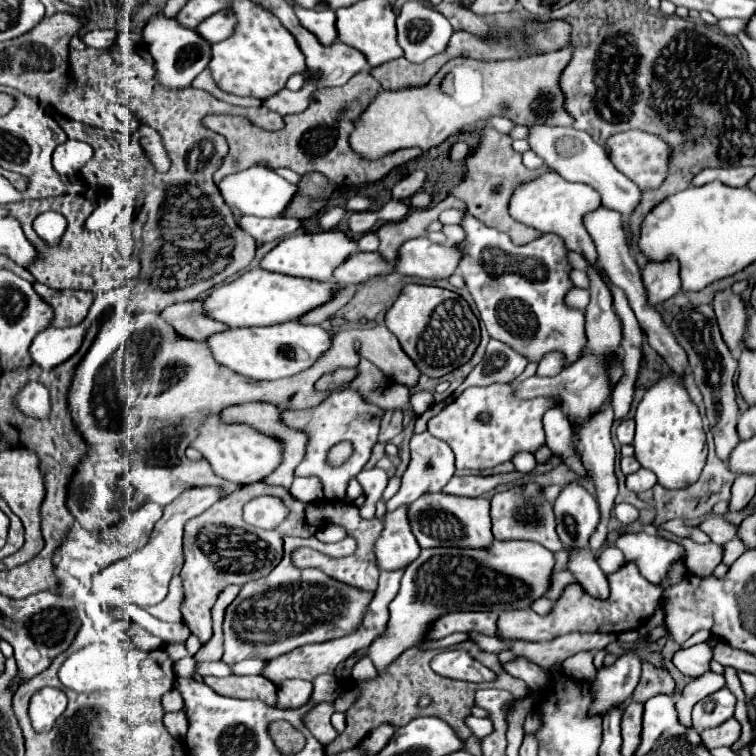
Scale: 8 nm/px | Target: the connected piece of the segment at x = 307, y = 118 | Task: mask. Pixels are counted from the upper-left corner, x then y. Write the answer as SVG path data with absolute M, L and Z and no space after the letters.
M364 69L356 73L342 87L322 87L316 93L312 93L308 109L298 115L286 115L284 129L280 131L256 129L250 121L244 121L242 117L230 117L230 115L206 117L204 125L224 135L230 147L222 167L214 175L214 181L218 183L222 177L248 169L256 165L258 161L266 161L272 169L288 167L296 171L298 175L318 171L326 175L330 183L344 185L344 187L358 187L358 185L382 179L394 167L418 157L420 149L400 149L400 153L392 153L388 157L382 157L380 161L364 161L356 157L352 149L348 149L348 133L352 133L352 119L358 117L364 111L364 107L368 107L368 101L372 101L378 89L380 89L380 83L372 77L368 69Z

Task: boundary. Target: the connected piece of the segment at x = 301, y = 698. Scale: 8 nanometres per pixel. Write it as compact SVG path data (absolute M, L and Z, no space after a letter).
M288 679L278 687L278 701L276 707L288 709L288 707L300 707L308 701L312 693L312 683L302 679Z

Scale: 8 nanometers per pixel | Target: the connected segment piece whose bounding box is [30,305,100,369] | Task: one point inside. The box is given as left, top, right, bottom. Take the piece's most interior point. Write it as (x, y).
(52, 346)

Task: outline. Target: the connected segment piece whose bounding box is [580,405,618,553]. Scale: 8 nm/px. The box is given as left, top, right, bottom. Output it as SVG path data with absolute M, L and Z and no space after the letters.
M606 405L604 411L598 413L598 417L592 417L594 421L590 421L588 425L582 427L580 431L580 441L582 441L582 465L584 469L590 473L592 481L594 481L594 487L596 487L596 501L600 505L600 523L596 527L596 531L592 533L590 537L590 543L588 547L592 549L592 553L596 553L604 539L606 539L606 525L610 521L610 513L612 513L612 507L614 507L614 497L618 493L618 483L616 483L616 475L614 475L614 457L616 457L616 451L614 451L614 445L612 445L612 437L610 437L610 429L612 429L612 421L614 421L614 413L612 413L612 407Z

